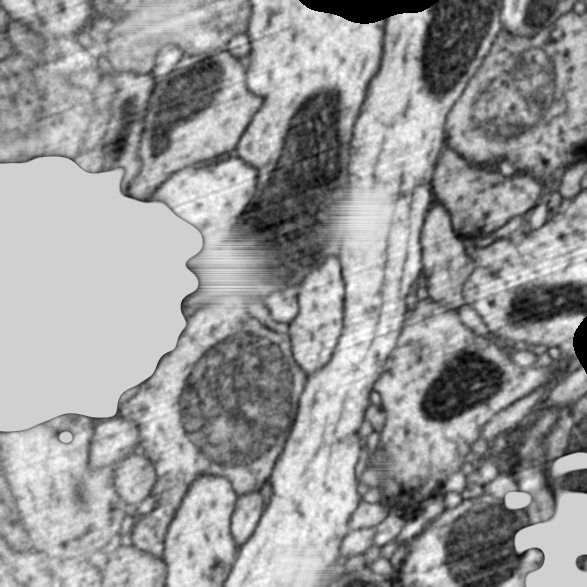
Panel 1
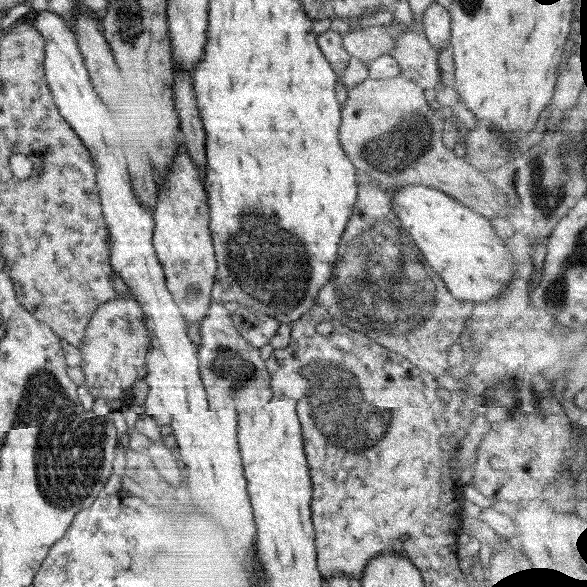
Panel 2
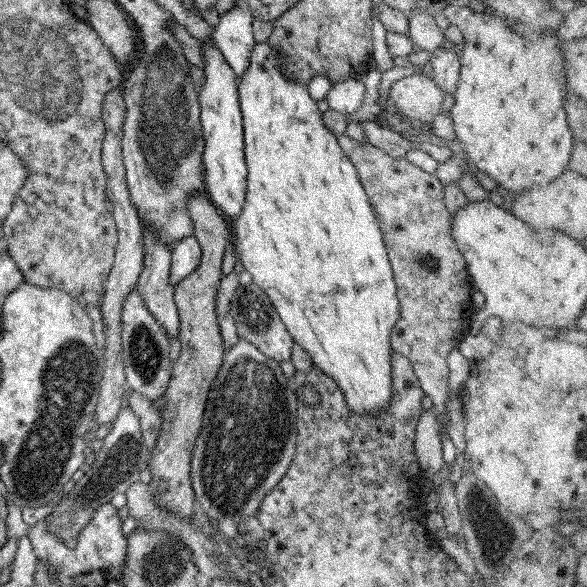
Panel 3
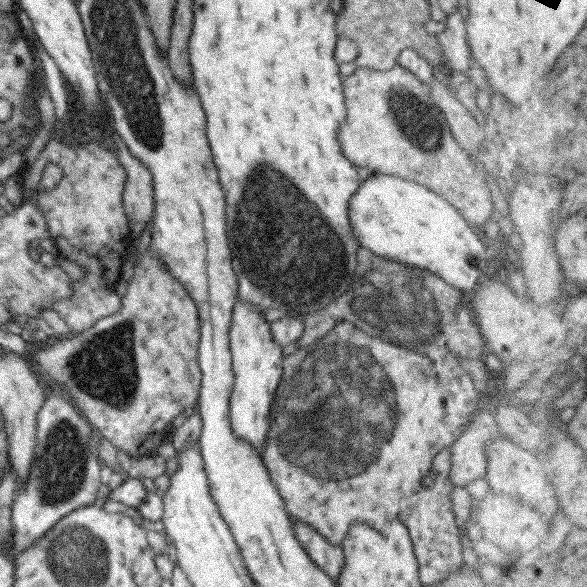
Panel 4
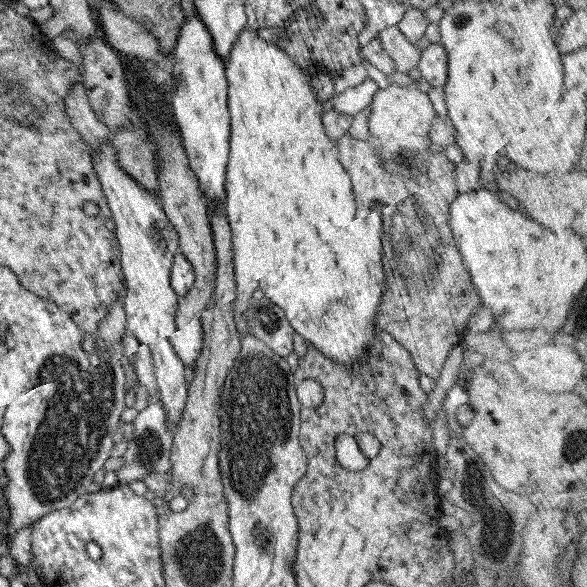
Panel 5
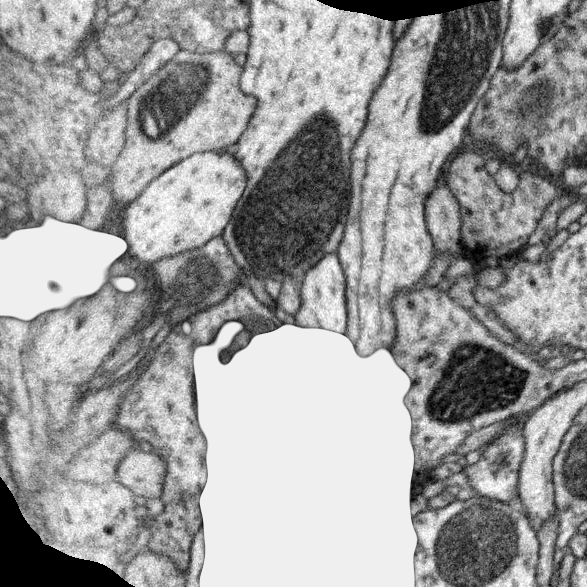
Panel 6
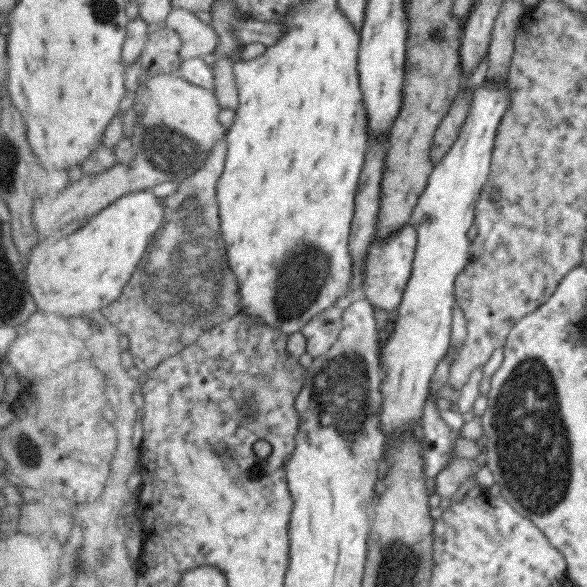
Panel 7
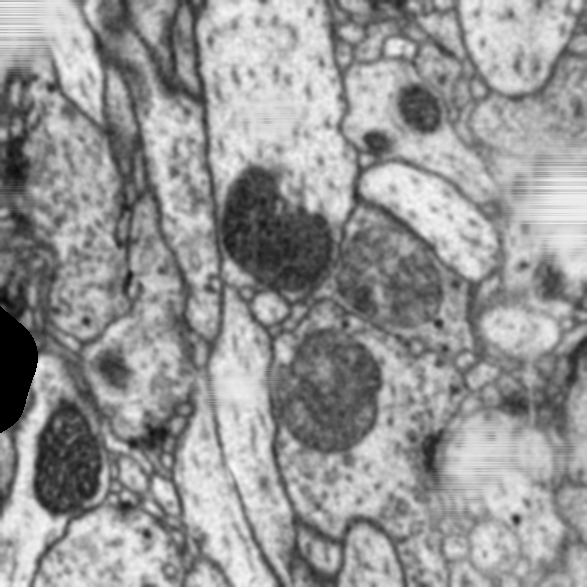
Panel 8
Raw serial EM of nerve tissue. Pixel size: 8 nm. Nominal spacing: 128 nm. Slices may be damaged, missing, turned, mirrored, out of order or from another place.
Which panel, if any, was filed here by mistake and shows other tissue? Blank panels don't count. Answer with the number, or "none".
none

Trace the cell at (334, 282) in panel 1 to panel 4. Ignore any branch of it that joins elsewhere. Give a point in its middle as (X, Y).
(257, 361)

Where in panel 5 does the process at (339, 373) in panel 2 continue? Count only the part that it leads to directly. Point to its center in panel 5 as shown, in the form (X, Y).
(346, 530)

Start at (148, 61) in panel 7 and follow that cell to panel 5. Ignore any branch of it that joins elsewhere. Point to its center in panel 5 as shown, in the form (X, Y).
(406, 57)

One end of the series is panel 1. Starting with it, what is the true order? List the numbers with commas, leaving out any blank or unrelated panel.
1, 6, 4, 8, 2, 7, 5, 3

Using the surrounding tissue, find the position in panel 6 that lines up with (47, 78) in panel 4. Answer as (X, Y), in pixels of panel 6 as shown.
(543, 83)

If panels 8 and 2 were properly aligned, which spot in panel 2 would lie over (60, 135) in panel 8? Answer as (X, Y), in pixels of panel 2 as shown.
(53, 148)

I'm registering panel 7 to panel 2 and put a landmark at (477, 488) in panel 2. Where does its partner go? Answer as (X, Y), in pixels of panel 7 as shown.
(123, 488)

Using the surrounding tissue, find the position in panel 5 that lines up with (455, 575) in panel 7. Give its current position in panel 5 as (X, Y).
(144, 566)

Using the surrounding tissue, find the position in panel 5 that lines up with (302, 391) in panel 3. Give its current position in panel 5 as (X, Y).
(302, 389)

